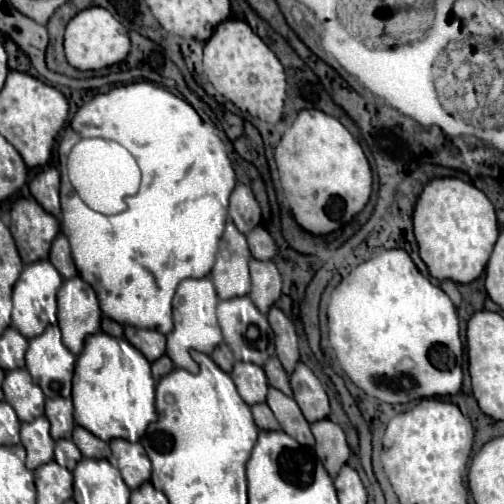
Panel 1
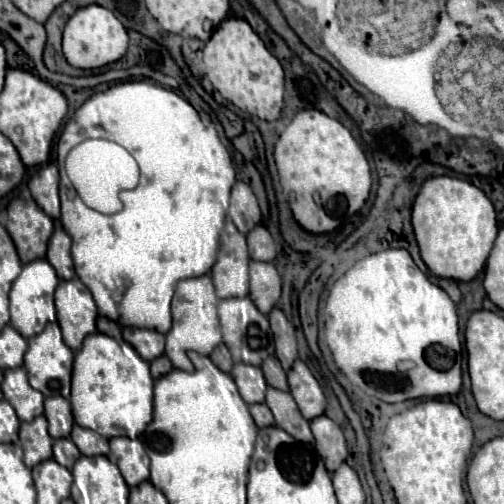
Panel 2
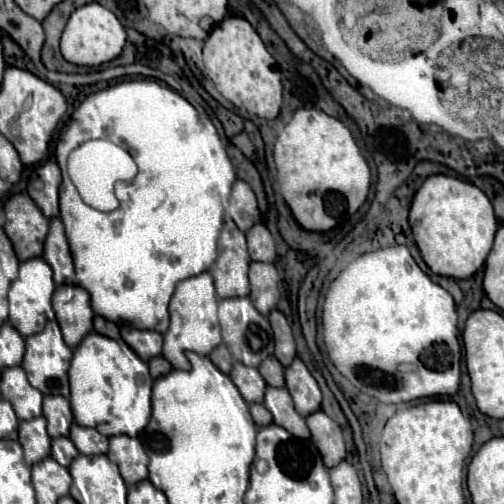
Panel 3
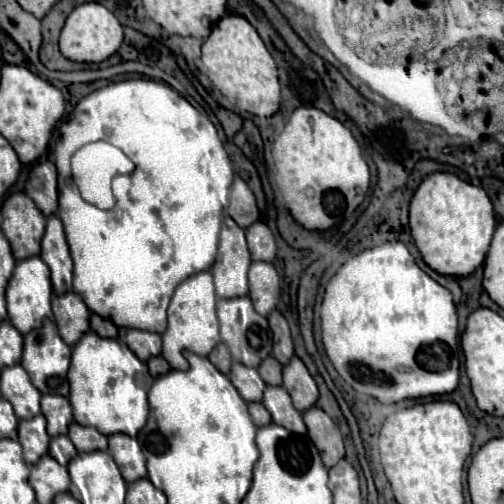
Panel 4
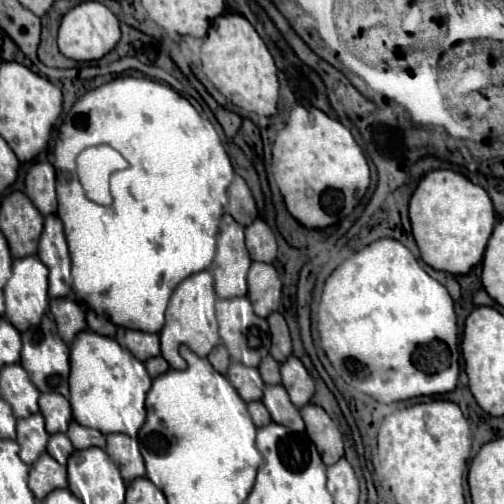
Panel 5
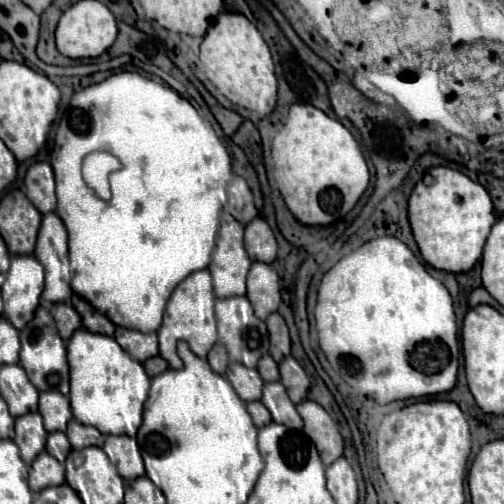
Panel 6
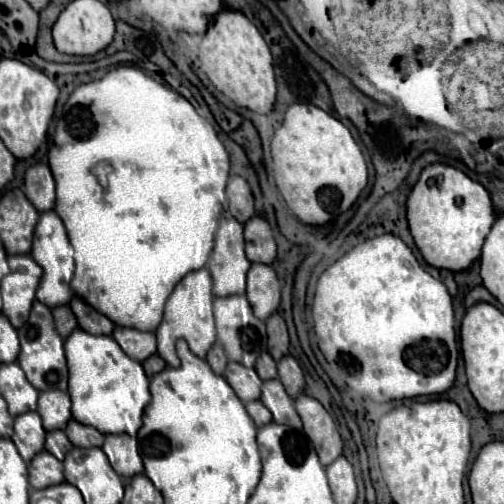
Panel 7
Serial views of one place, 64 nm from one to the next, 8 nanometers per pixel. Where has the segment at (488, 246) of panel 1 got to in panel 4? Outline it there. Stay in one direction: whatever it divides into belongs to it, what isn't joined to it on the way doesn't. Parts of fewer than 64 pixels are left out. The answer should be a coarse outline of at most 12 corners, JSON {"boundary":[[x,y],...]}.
{"boundary":[[448,172],[424,178],[410,230],[438,274],[482,266],[496,215]]}

